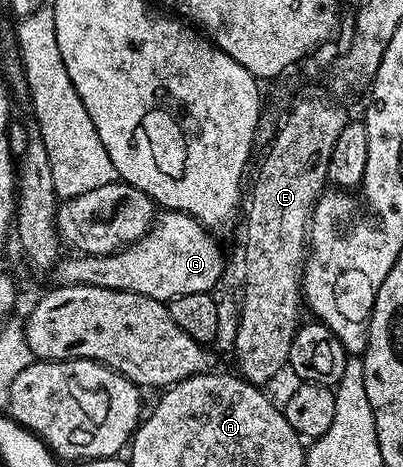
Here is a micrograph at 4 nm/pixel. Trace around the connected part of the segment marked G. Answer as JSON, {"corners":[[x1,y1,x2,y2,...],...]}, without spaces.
{"corners":[[163,209,153,226,139,242,125,246,114,254,88,254,59,257,53,263,54,282,60,286,95,286,132,292,169,303,176,296,192,292,211,293,222,278,222,250,217,237,183,210]]}

